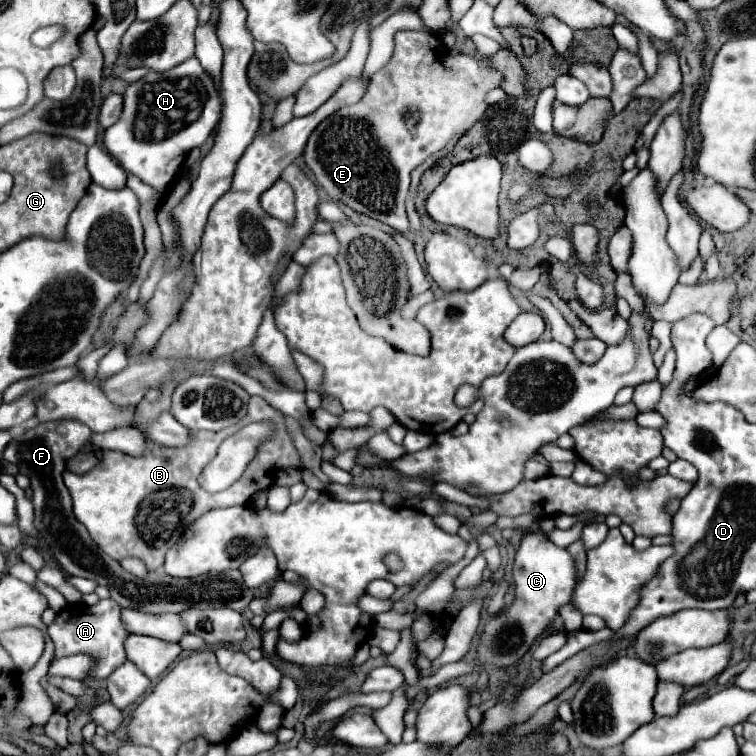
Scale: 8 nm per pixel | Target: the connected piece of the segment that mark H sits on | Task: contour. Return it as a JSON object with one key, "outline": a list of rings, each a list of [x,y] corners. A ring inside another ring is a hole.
{"outline":[[[196,57],[180,63],[176,69],[158,73],[148,71],[142,79],[130,83],[124,91],[124,111],[120,115],[120,121],[112,125],[108,131],[104,131],[104,145],[108,153],[120,161],[120,165],[136,175],[142,183],[150,185],[154,191],[158,191],[158,199],[166,195],[170,185],[182,175],[182,165],[188,157],[188,153],[194,147],[202,147],[206,139],[214,133],[218,121],[220,121],[220,97],[214,85],[214,79],[210,73],[206,73]]]}

